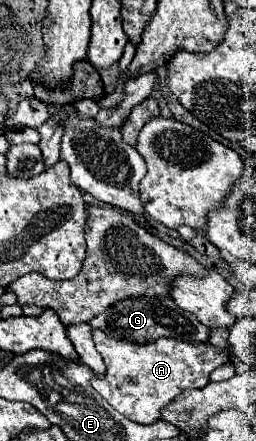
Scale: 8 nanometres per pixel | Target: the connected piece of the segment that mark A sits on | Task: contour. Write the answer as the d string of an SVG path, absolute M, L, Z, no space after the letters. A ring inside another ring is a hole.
M93 331L93 339L107 365L107 377L95 379L93 389L111 407L135 423L157 421L161 417L161 407L165 407L175 395L185 389L205 387L209 383L209 373L229 361L229 355L213 345L193 345L175 339L157 339L157 343L137 345L109 339L101 331Z

